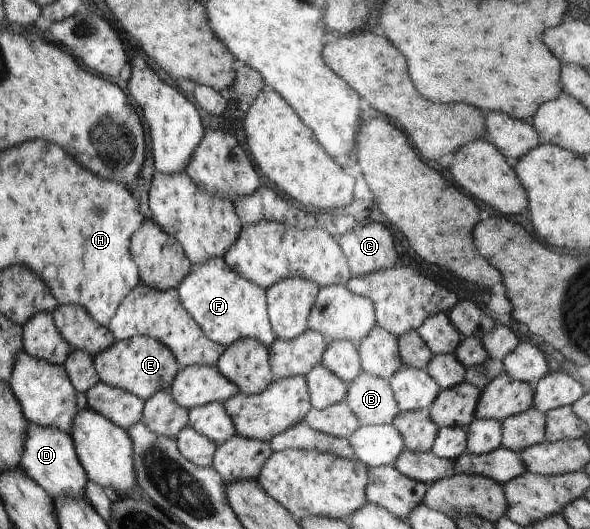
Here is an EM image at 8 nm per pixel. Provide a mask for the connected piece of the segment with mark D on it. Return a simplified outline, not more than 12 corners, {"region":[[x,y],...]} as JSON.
{"region":[[29,423],[19,466],[52,498],[86,500],[69,433]]}

